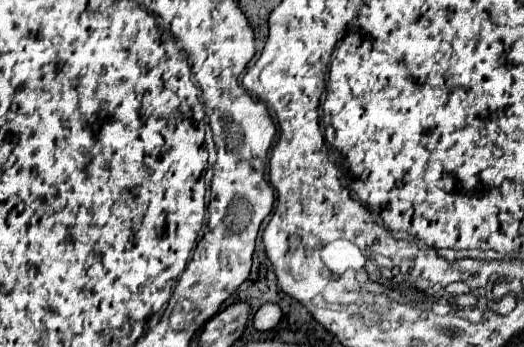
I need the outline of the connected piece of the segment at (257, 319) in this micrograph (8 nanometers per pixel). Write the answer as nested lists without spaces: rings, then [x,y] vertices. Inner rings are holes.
[[[268,302],[264,306],[260,306],[260,310],[254,314],[254,328],[256,330],[270,330],[274,328],[282,318],[282,310],[278,304]]]

